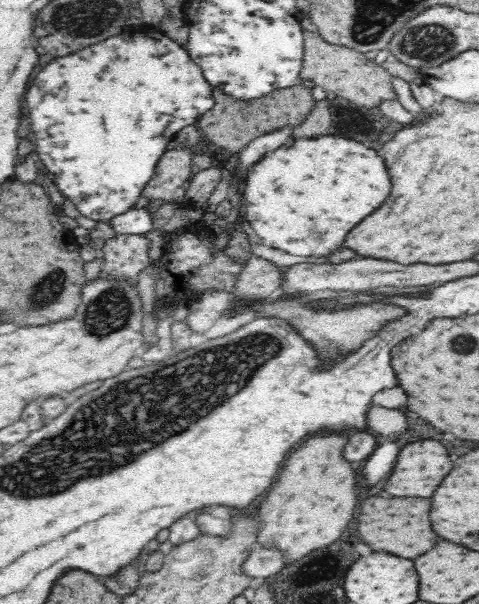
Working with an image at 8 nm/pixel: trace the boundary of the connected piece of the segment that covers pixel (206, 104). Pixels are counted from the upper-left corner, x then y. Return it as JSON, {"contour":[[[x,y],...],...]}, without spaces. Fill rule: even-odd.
{"contour":[[[129,28],[120,35],[110,37],[108,41],[86,47],[84,51],[74,53],[70,57],[52,61],[48,67],[44,67],[36,75],[36,81],[32,83],[32,89],[28,89],[28,97],[26,97],[26,103],[30,107],[30,123],[32,123],[32,131],[34,131],[34,139],[36,139],[35,149],[40,164],[46,168],[58,190],[74,204],[74,207],[84,217],[94,219],[95,222],[110,222],[113,217],[136,207],[138,199],[142,197],[144,189],[147,188],[148,182],[155,174],[155,167],[160,161],[160,156],[166,150],[168,143],[175,138],[178,130],[185,125],[196,123],[197,119],[215,104],[212,86],[204,79],[201,67],[193,62],[184,46],[154,28]]]}

